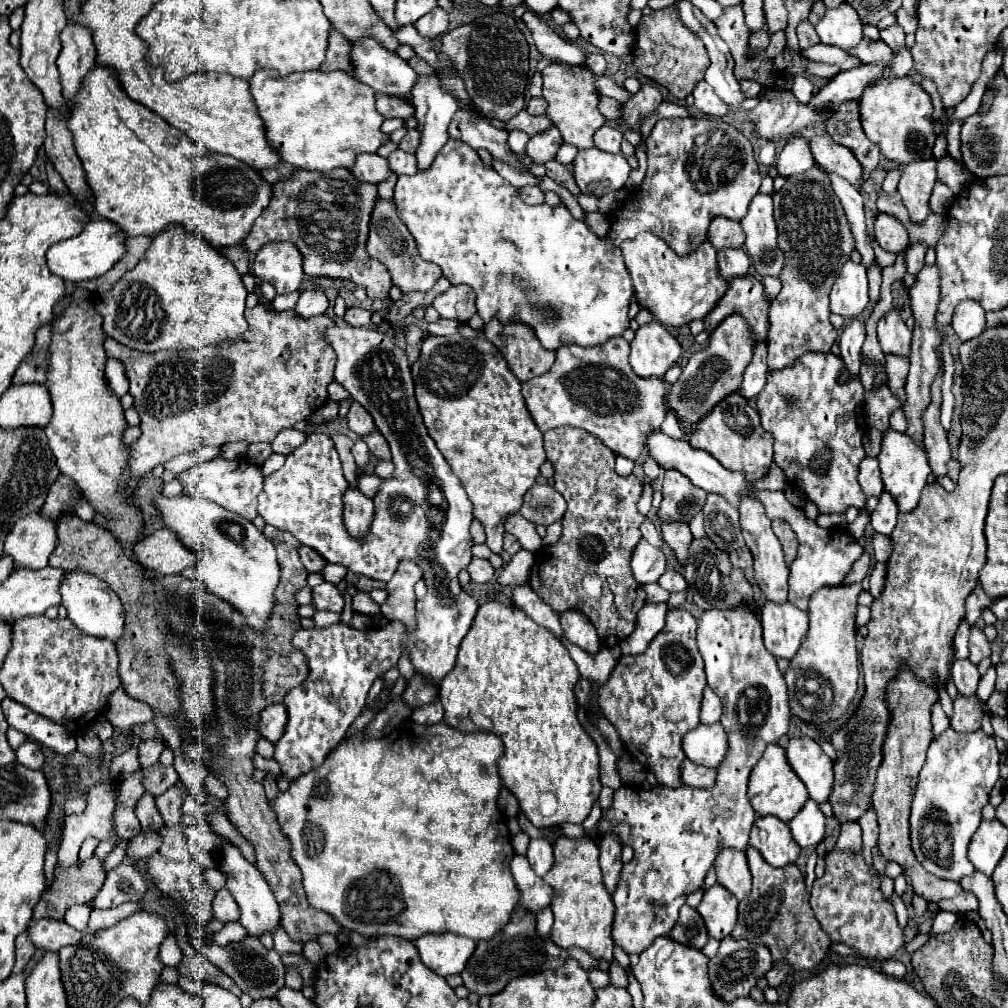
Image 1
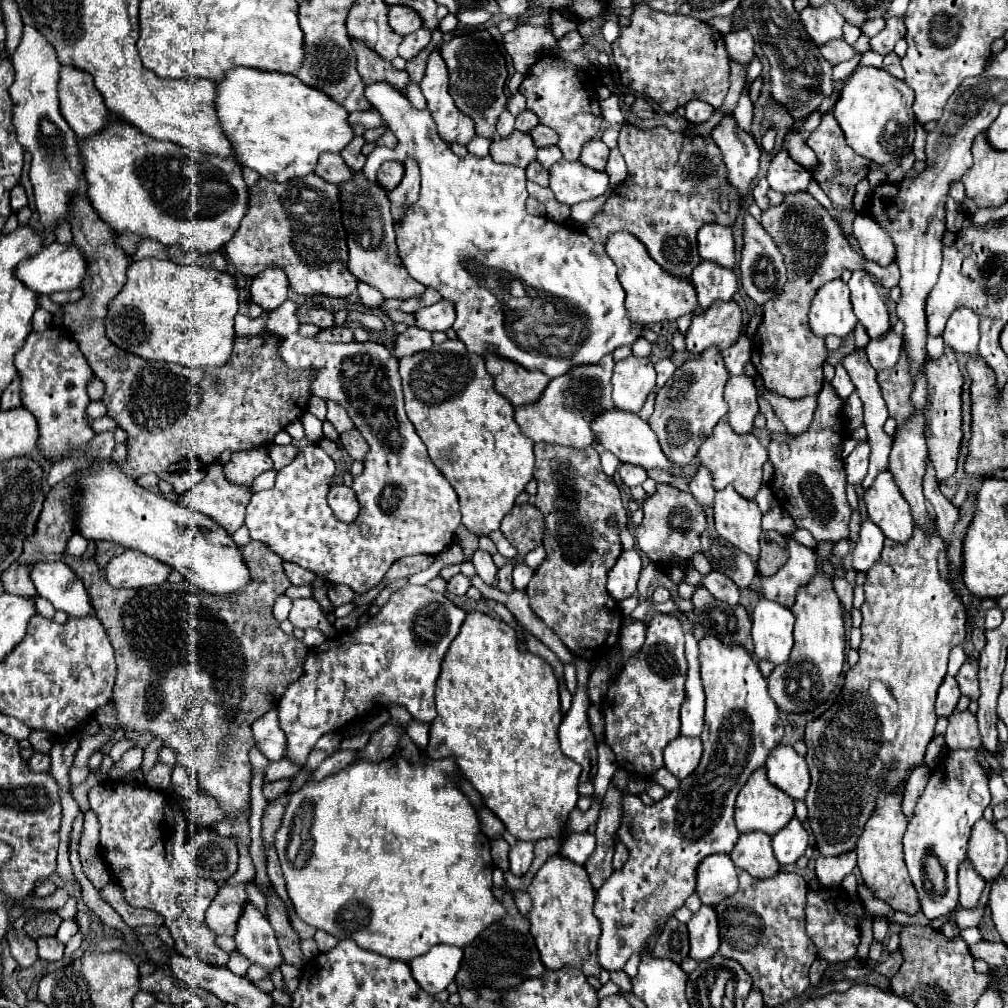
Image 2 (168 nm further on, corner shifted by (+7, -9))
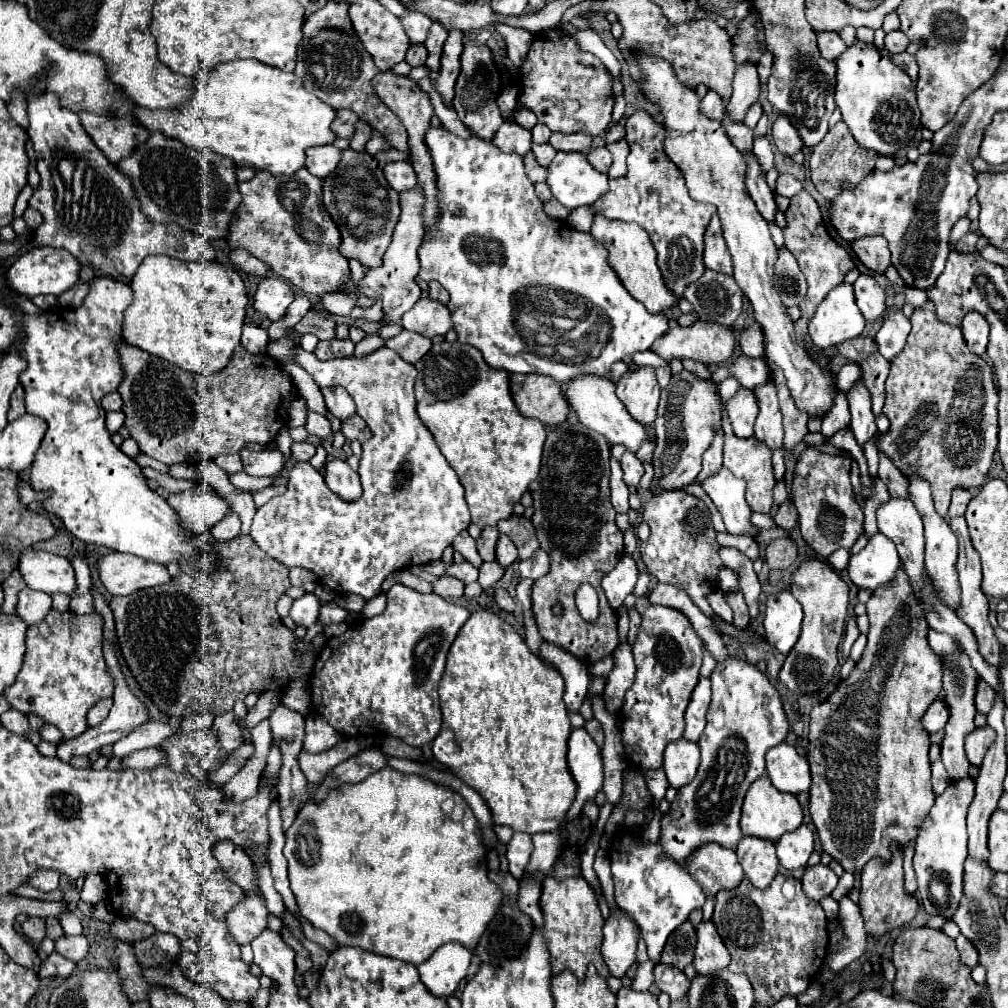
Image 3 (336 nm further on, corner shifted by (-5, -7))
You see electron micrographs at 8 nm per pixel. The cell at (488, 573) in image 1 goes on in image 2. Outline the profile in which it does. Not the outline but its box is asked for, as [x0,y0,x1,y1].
[447,573,469,595]

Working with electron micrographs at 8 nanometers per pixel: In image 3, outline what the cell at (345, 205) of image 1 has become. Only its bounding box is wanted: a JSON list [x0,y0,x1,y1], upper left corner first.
[227,169,351,297]

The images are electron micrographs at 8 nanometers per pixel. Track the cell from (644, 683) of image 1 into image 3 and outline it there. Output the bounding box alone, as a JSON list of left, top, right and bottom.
[619,605,701,769]

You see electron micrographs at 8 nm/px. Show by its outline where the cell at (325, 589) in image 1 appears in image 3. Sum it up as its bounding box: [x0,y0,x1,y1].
[289,593,321,627]

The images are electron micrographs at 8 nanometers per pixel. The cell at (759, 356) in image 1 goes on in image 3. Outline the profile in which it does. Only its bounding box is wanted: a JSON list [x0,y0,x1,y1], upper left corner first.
[727,387,759,437]

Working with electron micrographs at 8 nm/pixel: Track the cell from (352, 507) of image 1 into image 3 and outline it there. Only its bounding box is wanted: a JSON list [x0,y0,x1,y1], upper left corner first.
[325,459,363,501]

